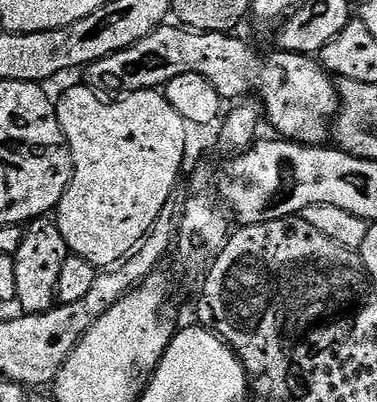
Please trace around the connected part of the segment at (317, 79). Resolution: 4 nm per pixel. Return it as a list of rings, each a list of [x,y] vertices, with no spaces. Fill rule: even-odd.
[[[164,24],[158,26],[145,40],[137,40],[129,48],[125,48],[116,54],[110,54],[104,58],[98,58],[86,67],[86,85],[96,92],[108,90],[111,96],[126,96],[138,90],[154,90],[166,86],[173,76],[185,76],[196,74],[205,76],[213,88],[217,88],[219,97],[224,100],[243,100],[251,93],[261,103],[265,111],[265,118],[271,121],[271,126],[276,130],[276,135],[292,142],[302,142],[309,146],[320,145],[323,130],[328,129],[329,123],[339,112],[339,92],[332,75],[323,69],[322,65],[314,57],[306,54],[288,54],[286,52],[274,52],[267,59],[263,59],[249,43],[234,33],[198,33],[192,29],[184,28],[179,24]]]

